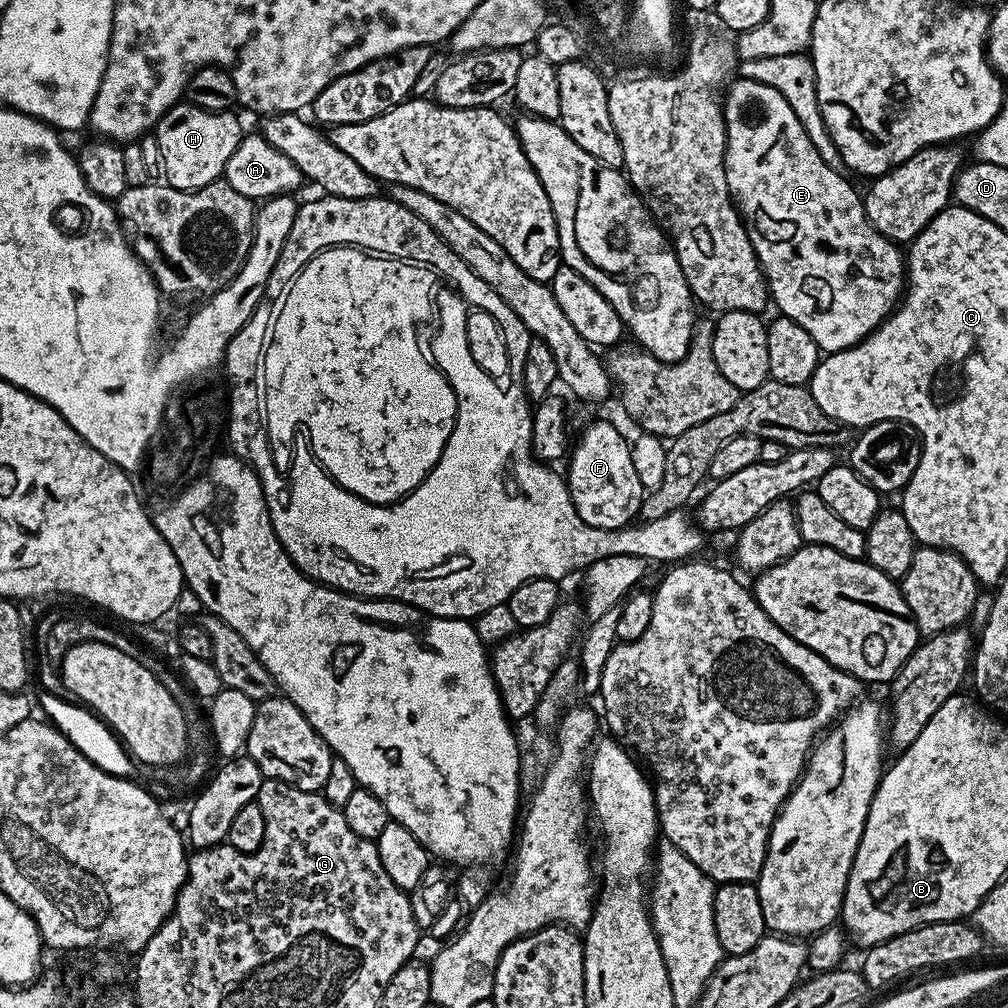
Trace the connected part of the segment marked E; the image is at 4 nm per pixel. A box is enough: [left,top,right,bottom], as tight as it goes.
[722,78,906,354]

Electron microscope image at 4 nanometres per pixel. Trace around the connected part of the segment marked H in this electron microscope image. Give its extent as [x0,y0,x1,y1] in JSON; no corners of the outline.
[154,102,242,192]

